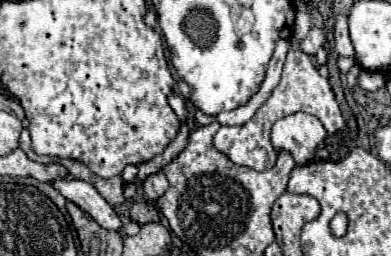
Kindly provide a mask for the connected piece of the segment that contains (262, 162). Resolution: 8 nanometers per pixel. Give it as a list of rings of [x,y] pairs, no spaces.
[[[288,51],[282,79],[280,79],[278,87],[270,93],[266,103],[256,111],[256,115],[248,123],[240,125],[240,127],[220,127],[218,133],[214,135],[214,147],[236,165],[252,167],[256,171],[270,169],[276,163],[276,155],[278,155],[274,151],[274,147],[270,145],[270,129],[278,119],[298,113],[298,111],[318,117],[330,135],[338,133],[344,127],[344,119],[342,119],[338,103],[334,99],[334,93],[328,85],[328,79],[320,77],[310,55],[306,55],[302,51]]]

